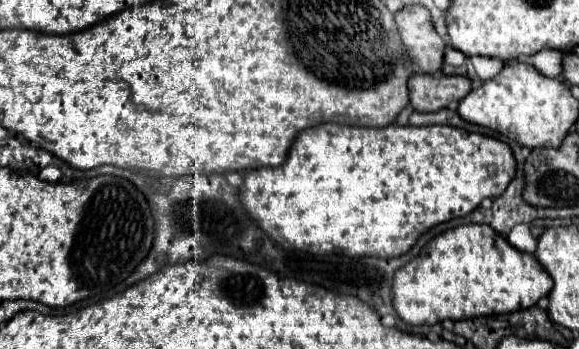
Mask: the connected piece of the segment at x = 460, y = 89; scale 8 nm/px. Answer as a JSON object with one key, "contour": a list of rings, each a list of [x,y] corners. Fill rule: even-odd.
{"contour":[[[415,73],[407,81],[409,105],[419,113],[439,111],[451,101],[463,99],[471,91],[467,77],[449,77],[443,73]]]}

